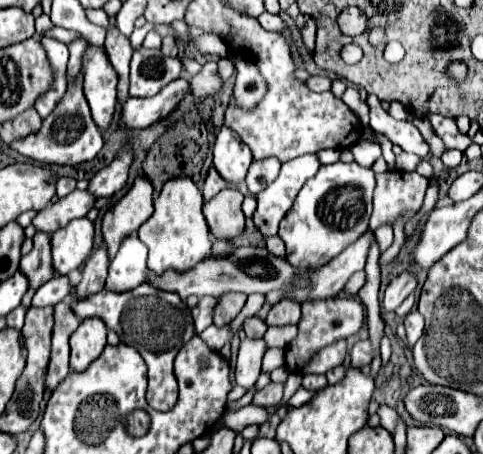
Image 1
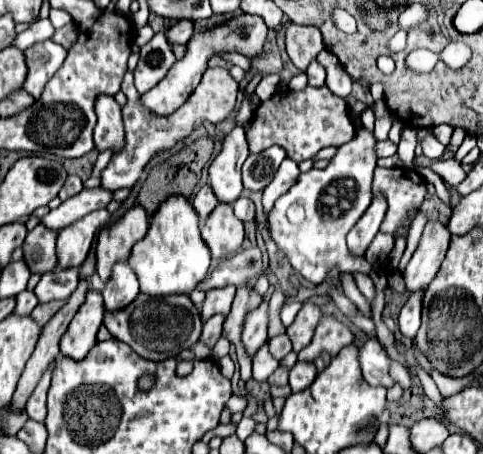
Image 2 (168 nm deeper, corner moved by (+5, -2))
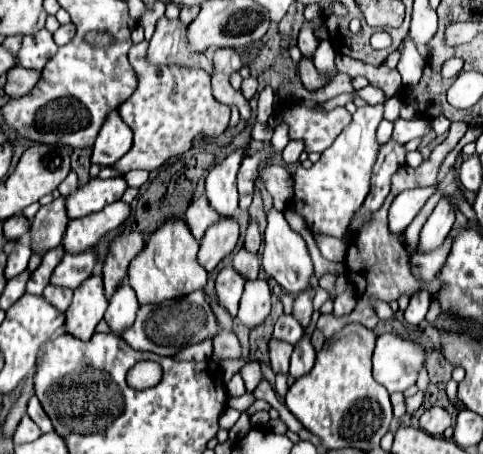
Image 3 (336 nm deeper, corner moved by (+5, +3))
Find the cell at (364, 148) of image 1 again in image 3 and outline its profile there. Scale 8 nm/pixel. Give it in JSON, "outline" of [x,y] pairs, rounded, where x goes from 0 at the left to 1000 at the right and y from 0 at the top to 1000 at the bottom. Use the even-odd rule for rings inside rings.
{"outline":[[[822,260],[814,273],[818,273],[814,308],[834,313],[834,317],[843,317],[847,308],[855,308],[863,300],[880,300],[892,286],[892,278],[884,269],[876,269],[872,260],[867,264],[834,264],[834,260]]]}

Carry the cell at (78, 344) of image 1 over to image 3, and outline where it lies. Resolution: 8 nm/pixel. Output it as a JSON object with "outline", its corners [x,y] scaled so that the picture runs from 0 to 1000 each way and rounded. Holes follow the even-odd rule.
{"outline":[[[188,608],[172,626],[159,630],[147,674],[139,678],[135,696],[135,731],[164,749],[184,749],[197,731],[197,718],[213,700],[222,683],[222,656],[213,643],[213,612]]]}

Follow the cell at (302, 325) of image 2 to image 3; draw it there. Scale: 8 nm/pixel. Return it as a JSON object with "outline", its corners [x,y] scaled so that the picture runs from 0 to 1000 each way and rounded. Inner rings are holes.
{"outline":[[[640,634],[640,639],[627,639],[615,656],[611,656],[611,674],[607,674],[607,696],[619,705],[619,714],[627,714],[631,722],[640,718],[644,709],[644,692],[648,692],[648,652],[652,652],[652,639]]]}

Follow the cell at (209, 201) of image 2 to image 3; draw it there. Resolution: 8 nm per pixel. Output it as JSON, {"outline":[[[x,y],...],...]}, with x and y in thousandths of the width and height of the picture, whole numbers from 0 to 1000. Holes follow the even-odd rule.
{"outline":[[[412,432],[395,445],[395,454],[387,458],[383,471],[383,489],[395,507],[395,515],[404,520],[404,529],[416,529],[424,507],[445,493],[453,485],[453,471],[445,471],[445,463],[437,463],[437,454],[429,454],[429,436]]]}

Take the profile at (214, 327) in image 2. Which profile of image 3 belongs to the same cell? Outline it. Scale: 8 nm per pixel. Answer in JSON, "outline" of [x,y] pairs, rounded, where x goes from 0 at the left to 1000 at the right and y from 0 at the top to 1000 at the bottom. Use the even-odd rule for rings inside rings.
{"outline":[[[437,749],[416,753],[416,758],[400,758],[379,767],[371,780],[358,784],[362,793],[400,793],[400,797],[416,797],[416,793],[433,793],[437,789]]]}

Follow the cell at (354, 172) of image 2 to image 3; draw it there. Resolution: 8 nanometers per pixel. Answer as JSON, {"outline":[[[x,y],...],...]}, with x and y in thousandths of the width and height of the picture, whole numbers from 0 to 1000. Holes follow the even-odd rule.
{"outline":[[[752,233],[731,251],[727,273],[698,300],[698,308],[665,339],[665,348],[640,370],[615,370],[607,383],[611,427],[607,458],[631,480],[644,511],[681,515],[706,524],[718,511],[727,476],[747,458],[764,427],[768,374],[781,344],[776,286],[793,264],[793,233]]]}

